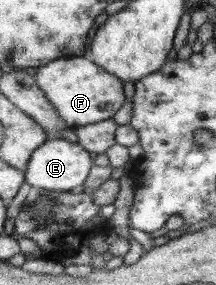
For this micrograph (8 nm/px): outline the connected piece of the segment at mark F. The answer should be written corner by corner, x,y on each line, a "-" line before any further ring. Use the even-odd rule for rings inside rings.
85,57
61,58
35,70
33,76
68,126
82,127
113,118
123,106
123,81

